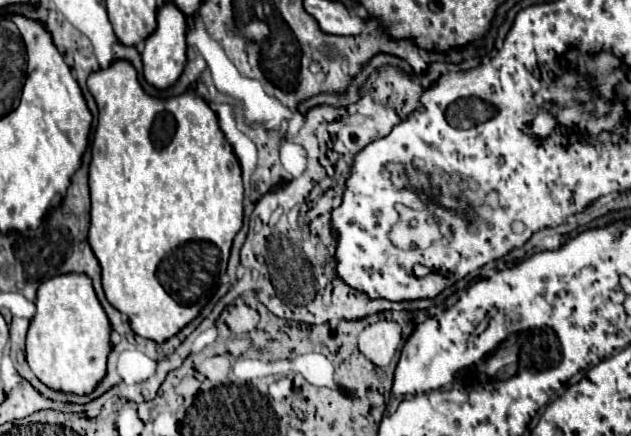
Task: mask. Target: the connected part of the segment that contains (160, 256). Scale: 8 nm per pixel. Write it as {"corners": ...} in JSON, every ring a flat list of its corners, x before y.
{"corners":[[115,60,109,68,91,72,87,86,91,94,97,100,99,106,99,122,93,134,91,144,91,164,89,164,89,188,91,188,91,228,89,228,89,244,103,268,103,290,111,306,115,306,119,312,129,316,131,328,135,334,143,338,151,338,155,342,165,342,171,336,175,336,183,326,187,326,199,310,209,302,217,286,225,278,225,268,229,260,229,250,233,236,239,232,243,222,243,174,241,166,237,162,237,156,233,154,233,148,229,146,217,114,211,110,211,106,197,94,195,88,185,90,179,96,169,98,157,98,143,90,137,70,129,60]]}

